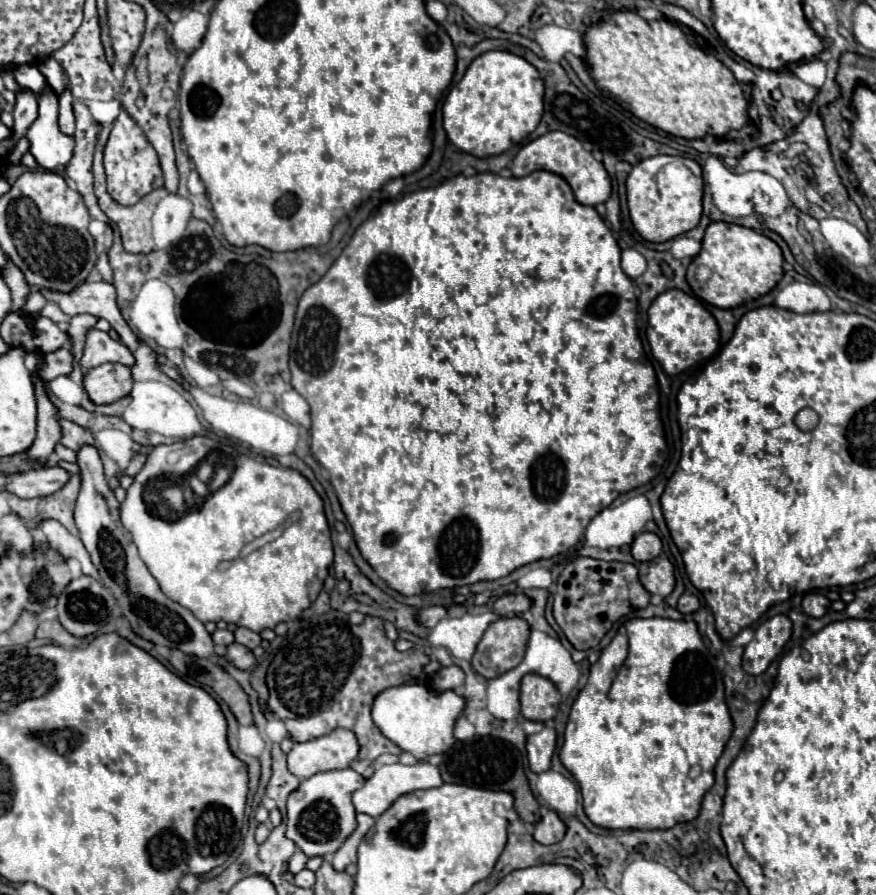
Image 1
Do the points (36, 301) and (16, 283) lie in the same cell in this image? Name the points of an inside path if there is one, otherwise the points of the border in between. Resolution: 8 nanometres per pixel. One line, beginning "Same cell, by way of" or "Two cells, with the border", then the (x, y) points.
Two cells, with the border (24, 312), (23, 305), (25, 299), (29, 296), (29, 293), (31, 293), (33, 289)

